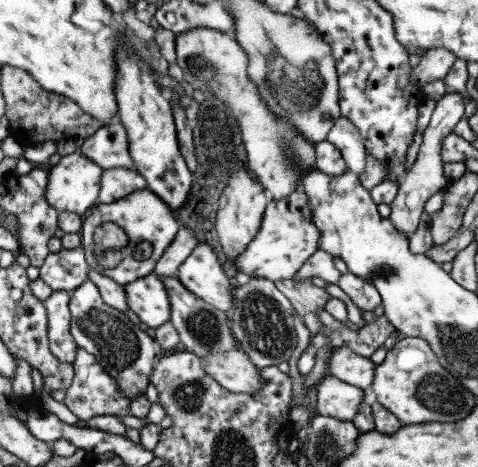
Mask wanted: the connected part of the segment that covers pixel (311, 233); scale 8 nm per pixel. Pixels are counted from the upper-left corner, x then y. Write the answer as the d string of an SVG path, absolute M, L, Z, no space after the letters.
M297 189L282 199L269 199L259 232L245 245L244 251L232 260L232 264L236 272L250 277L260 276L273 281L291 279L301 264L318 249L319 236L317 227L311 221L310 202L302 189Z

